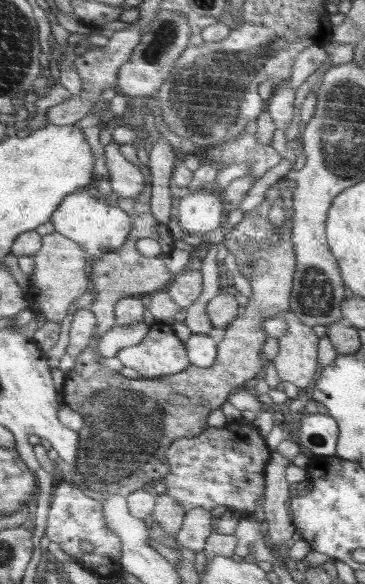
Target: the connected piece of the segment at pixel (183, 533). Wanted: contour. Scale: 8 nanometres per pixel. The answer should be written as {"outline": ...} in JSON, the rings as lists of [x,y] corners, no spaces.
{"outline":[[[193,508],[184,516],[181,530],[175,535],[179,546],[189,548],[194,552],[202,552],[206,539],[213,534],[216,523],[213,523],[212,511]]]}

